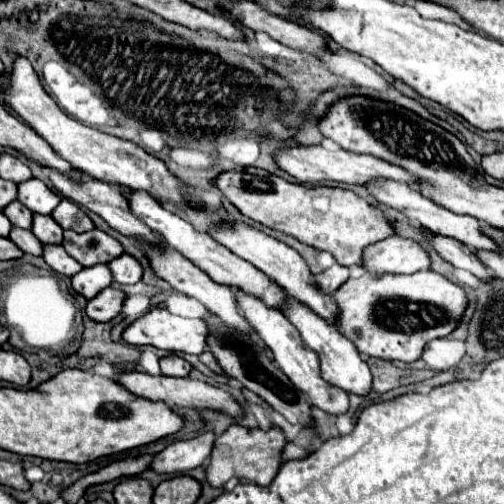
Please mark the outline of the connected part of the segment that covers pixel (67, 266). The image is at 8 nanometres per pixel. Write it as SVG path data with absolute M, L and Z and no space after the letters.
M46 245L44 247L44 261L50 265L52 271L56 271L56 273L60 273L64 277L72 277L82 269L82 265L78 265L78 261L74 261L62 249L62 245Z

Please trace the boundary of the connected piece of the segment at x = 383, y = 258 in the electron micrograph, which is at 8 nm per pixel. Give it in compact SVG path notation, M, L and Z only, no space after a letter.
M392 235L384 241L378 241L376 245L370 245L370 249L366 249L364 269L376 275L382 275L382 273L410 275L428 267L430 267L428 251L412 239Z

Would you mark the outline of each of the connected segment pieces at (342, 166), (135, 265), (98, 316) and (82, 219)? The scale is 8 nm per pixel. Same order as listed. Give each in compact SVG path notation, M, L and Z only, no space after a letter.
M326 143L318 145L318 147L290 147L284 151L276 153L276 161L278 165L288 171L292 177L298 179L298 183L302 185L318 185L322 181L336 181L336 183L348 183L348 185L360 185L366 187L368 183L376 181L376 179L390 179L390 181L402 181L410 187L418 187L420 179L414 177L412 173L408 173L406 169L398 169L398 165L390 165L386 161L374 159L372 155L356 155L344 149L328 149L324 147Z
M124 253L124 257L118 257L118 261L110 261L108 267L112 269L114 281L120 285L138 283L142 279L142 265L128 253Z
M104 289L102 293L98 293L98 297L94 297L94 301L88 301L86 305L86 315L98 323L106 323L112 321L124 305L126 293L120 289Z
M68 199L60 201L60 205L54 209L52 217L62 229L72 229L76 233L86 233L86 231L94 229L92 219L78 205L74 205Z

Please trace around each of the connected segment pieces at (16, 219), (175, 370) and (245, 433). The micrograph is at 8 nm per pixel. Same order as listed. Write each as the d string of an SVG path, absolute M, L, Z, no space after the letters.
M14 201L14 205L8 205L4 209L4 215L10 219L10 223L14 227L22 227L22 229L30 229L32 227L32 213L20 201Z
M170 353L170 355L162 357L160 359L160 367L162 367L162 373L170 375L170 377L188 377L188 373L192 369L192 365L188 361L184 361L176 353Z
M232 425L214 441L210 463L206 465L206 479L210 487L224 487L232 477L256 485L268 485L276 477L282 465L280 457L286 443L288 439L278 427L272 427L270 431L262 431L262 429L246 429L242 425Z

